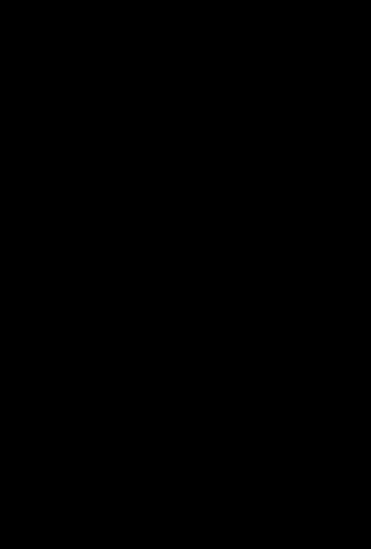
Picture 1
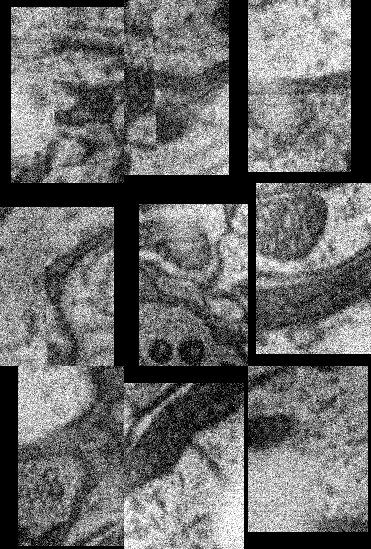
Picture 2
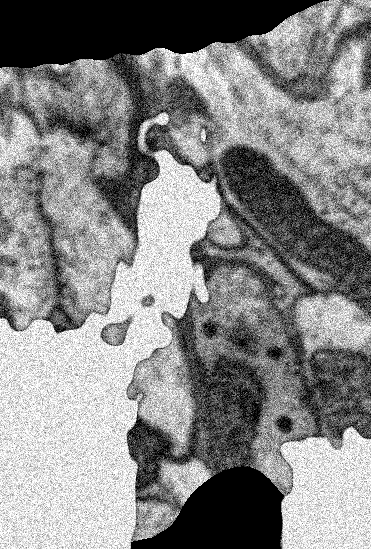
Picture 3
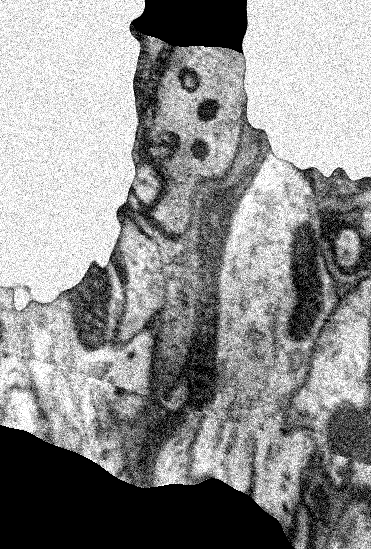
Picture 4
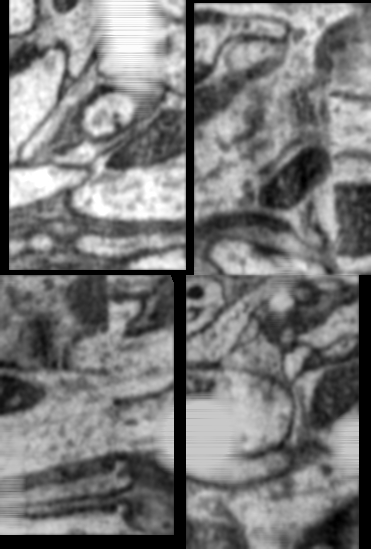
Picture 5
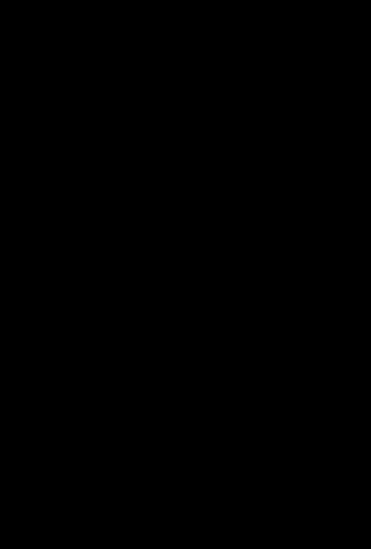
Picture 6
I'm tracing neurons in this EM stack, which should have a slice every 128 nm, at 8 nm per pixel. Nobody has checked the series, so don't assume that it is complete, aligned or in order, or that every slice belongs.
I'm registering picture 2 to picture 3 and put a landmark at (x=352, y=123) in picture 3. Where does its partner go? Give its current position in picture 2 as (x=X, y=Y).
(x=17, y=316)

